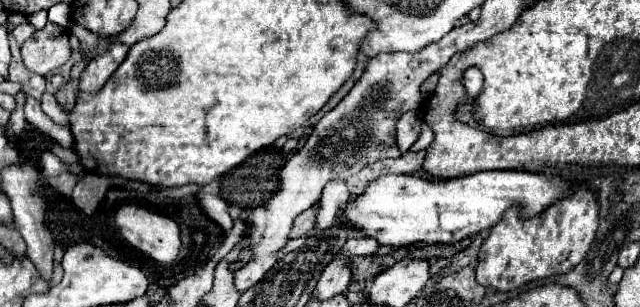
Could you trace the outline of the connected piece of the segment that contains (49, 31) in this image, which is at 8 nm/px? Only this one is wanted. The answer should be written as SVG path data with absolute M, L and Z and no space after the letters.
M50 21L44 29L34 31L34 35L22 45L24 65L38 75L48 75L62 67L70 59L70 53L68 31Z

